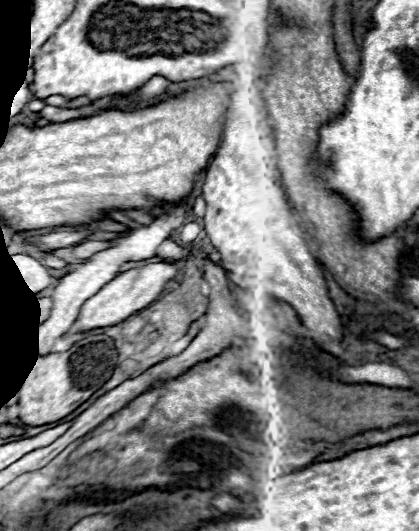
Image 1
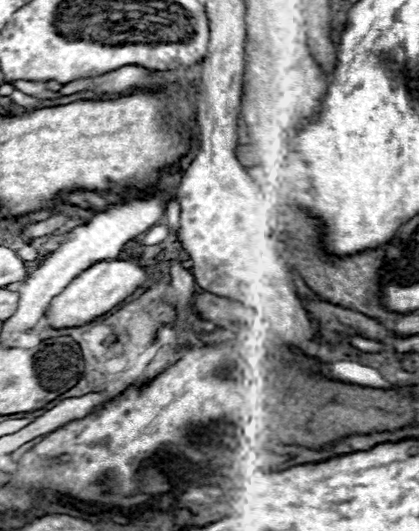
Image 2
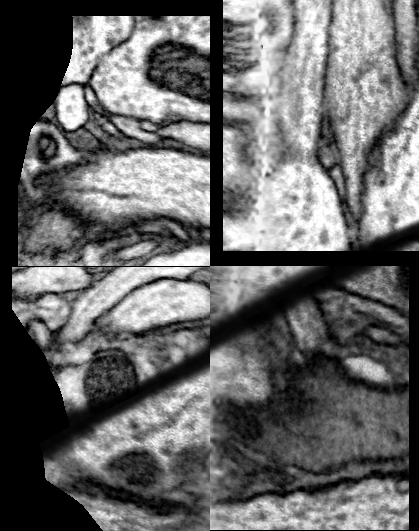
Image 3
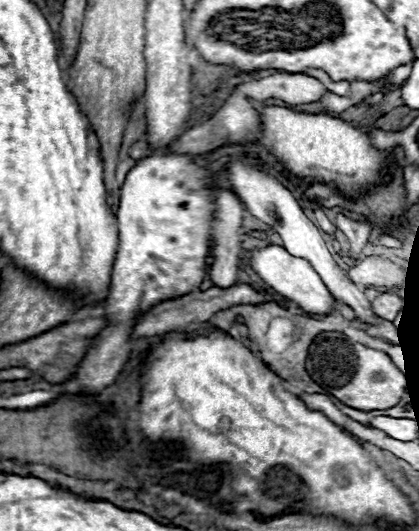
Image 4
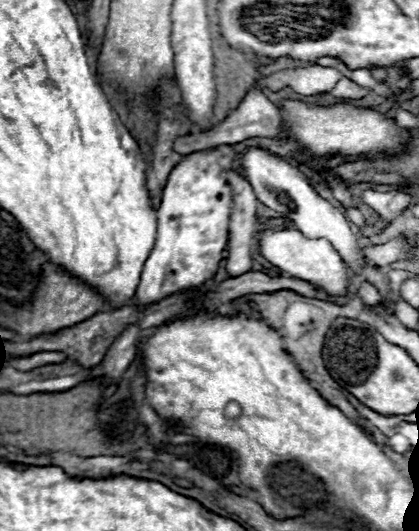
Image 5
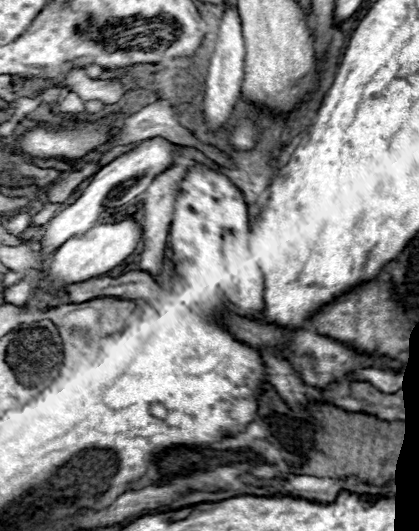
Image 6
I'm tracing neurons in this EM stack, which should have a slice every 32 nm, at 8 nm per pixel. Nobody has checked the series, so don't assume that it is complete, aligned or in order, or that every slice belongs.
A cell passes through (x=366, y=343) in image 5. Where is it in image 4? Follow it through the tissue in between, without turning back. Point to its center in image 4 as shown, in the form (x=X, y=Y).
(x=363, y=377)

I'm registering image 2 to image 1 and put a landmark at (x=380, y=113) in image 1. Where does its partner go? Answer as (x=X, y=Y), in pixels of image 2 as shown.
(x=360, y=121)

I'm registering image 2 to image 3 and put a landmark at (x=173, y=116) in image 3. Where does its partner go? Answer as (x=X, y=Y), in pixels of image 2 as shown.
(x=83, y=68)

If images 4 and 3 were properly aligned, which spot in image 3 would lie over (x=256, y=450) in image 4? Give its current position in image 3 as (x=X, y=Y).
(x=171, y=439)

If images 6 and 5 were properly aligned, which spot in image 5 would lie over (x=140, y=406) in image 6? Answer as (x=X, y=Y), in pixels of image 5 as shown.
(x=248, y=411)

